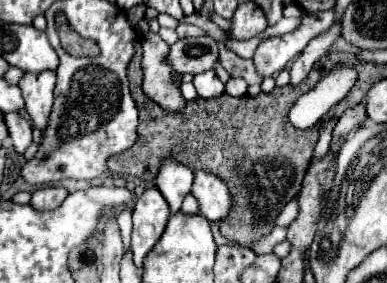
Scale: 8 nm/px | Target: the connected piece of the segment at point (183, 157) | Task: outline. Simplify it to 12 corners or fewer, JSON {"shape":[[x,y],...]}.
{"shape":[[128,64],[138,140],[114,176],[174,156],[228,180],[220,234],[250,248],[300,192],[318,126],[290,86],[164,112]]}

